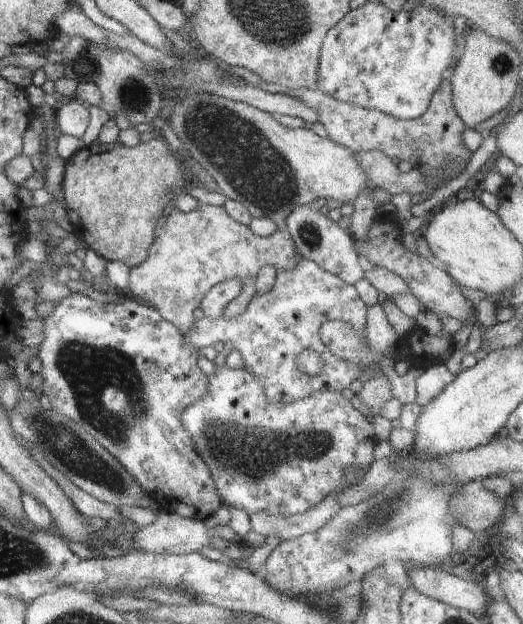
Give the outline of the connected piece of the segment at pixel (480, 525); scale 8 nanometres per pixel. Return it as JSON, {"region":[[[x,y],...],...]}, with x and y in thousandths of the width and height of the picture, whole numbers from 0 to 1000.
{"region":[[[920,771],[885,774],[876,788],[860,793],[860,822],[916,862],[931,845],[958,837],[964,816],[966,801],[927,784]]]}

